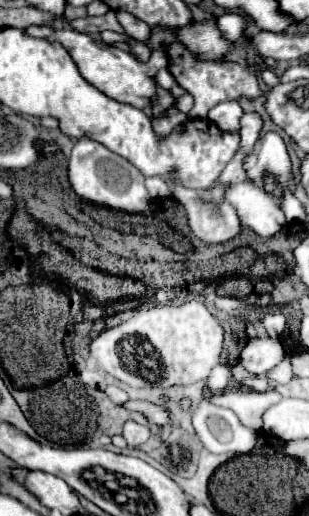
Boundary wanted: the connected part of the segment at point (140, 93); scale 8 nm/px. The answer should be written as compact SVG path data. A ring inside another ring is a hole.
M29 26L27 34L47 36L51 40L61 42L69 50L71 58L75 60L81 76L87 82L91 82L95 88L99 88L103 94L107 94L109 98L113 98L117 102L131 104L139 110L153 106L153 98L157 98L155 74L159 68L165 68L165 64L167 64L167 54L163 50L155 50L153 56L149 58L149 62L139 62L133 54L129 54L117 46L103 44L103 42L91 38L89 34L83 34L77 30L49 30L45 26Z

